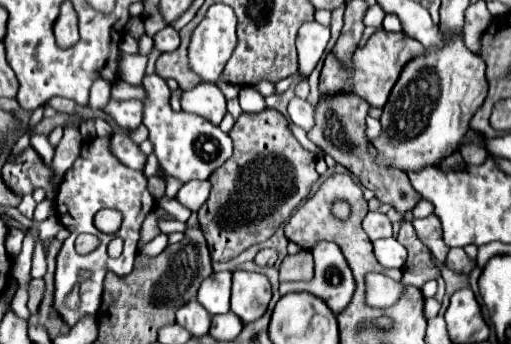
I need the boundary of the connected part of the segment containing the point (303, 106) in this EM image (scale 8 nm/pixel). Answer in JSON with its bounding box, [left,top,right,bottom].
[287,98,315,130]

